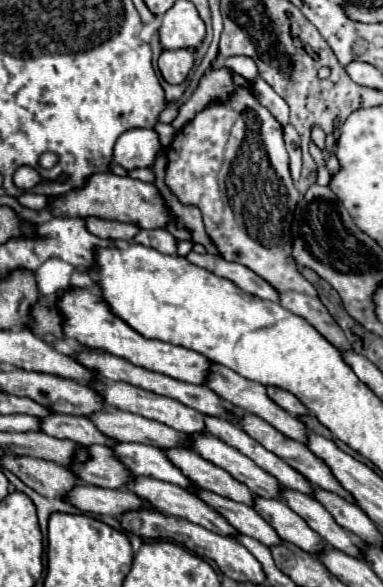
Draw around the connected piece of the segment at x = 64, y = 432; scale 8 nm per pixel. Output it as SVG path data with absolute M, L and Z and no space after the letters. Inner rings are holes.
M50 412L46 418L40 418L40 430L54 438L66 438L82 446L90 444L114 444L112 438L106 438L96 430L96 426L86 416L68 416Z

